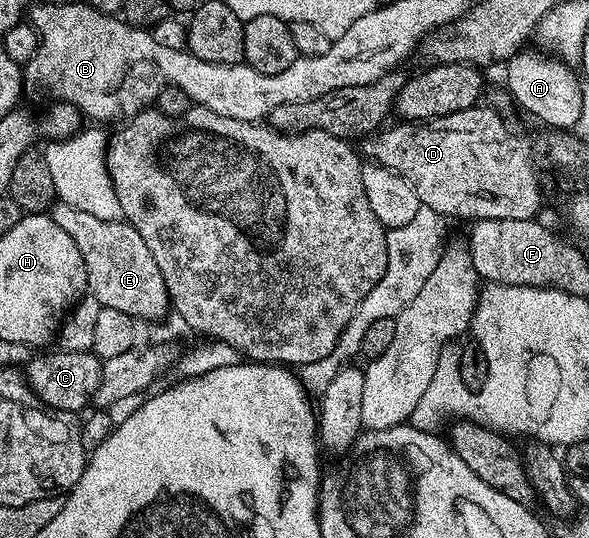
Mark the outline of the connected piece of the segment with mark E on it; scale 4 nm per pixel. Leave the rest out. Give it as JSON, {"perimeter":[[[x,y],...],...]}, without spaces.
{"perimeter":[[[56,201],[50,207],[51,218],[66,234],[73,236],[85,260],[87,292],[99,306],[114,308],[134,319],[155,322],[168,315],[170,297],[161,270],[146,247],[141,234],[126,220],[102,221],[68,202]]]}

